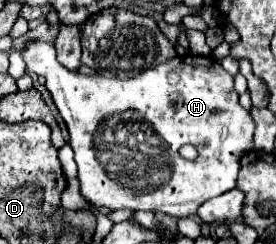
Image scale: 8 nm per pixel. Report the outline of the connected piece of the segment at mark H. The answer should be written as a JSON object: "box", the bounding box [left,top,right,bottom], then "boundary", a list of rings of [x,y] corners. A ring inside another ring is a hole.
{"box":[23,40,255,218],"boundary":[[[31,40],[23,50],[23,60],[27,70],[41,74],[47,82],[47,90],[67,124],[69,146],[75,152],[75,162],[79,166],[81,194],[93,206],[107,206],[111,210],[151,210],[163,212],[173,218],[187,218],[197,212],[197,208],[231,188],[235,188],[237,172],[241,168],[241,158],[245,152],[255,148],[255,122],[249,110],[239,104],[239,94],[233,86],[233,76],[223,70],[223,66],[211,56],[173,56],[155,68],[143,70],[133,78],[105,78],[105,76],[83,76],[79,72],[65,70],[55,60],[55,46],[43,40]],[[109,144],[159,144],[157,150],[139,152],[123,150],[115,152]],[[193,144],[199,152],[195,162],[185,160],[179,148]]]}

